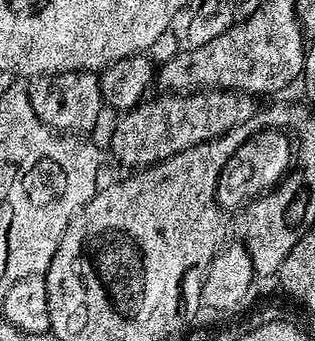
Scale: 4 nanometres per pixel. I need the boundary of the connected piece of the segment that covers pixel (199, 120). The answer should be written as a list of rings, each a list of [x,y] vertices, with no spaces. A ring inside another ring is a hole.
[[[203,89],[196,93],[170,93],[157,95],[152,100],[146,99],[140,105],[122,112],[109,137],[109,149],[113,157],[121,165],[126,165],[126,170],[140,171],[155,165],[159,161],[166,161],[199,143],[207,143],[211,139],[219,139],[219,135],[227,135],[227,131],[235,131],[237,125],[242,125],[247,119],[251,119],[259,109],[256,105],[254,94],[240,93],[234,89]]]

